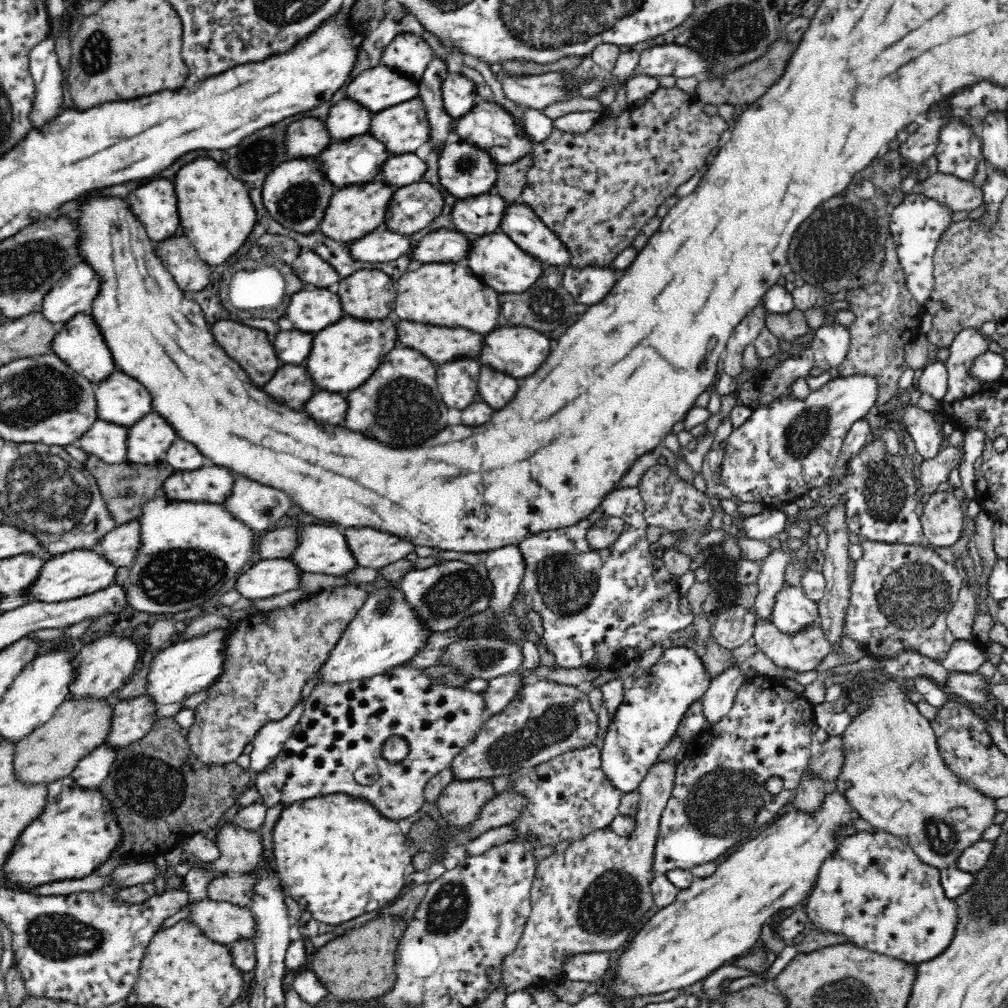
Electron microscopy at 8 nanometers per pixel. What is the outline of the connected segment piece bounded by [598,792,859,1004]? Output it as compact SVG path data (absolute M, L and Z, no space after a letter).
M838 792L825 796L822 806L819 807L817 811L791 811L782 815L782 818L779 818L778 822L774 822L768 830L763 830L762 834L758 834L753 839L742 843L742 846L717 865L714 874L710 874L710 876L706 876L706 878L696 877L689 888L680 890L672 904L668 904L668 906L659 909L651 915L650 920L646 922L645 928L638 930L636 936L629 941L629 945L626 946L624 950L620 951L618 955L612 957L612 970L610 970L609 976L599 981L599 991L604 993L604 997L612 1004L617 1001L623 1002L625 1000L629 1000L633 1003L633 1000L638 997L662 994L663 992L668 992L668 990L683 990L687 986L692 986L695 982L705 979L715 970L724 966L726 962L732 962L736 956L742 957L744 954L749 953L755 946L759 945L762 924L766 924L766 920L768 920L774 912L778 912L778 910L782 910L782 908L792 908L792 906L800 904L800 902L806 898L806 894L811 892L812 888L815 888L816 874L818 874L821 869L821 864L830 854L840 848L838 844L834 842L832 832L834 832L836 828L840 830L840 826L850 824L854 818L859 818L858 811L850 810L848 801L844 799L842 794L838 794Z

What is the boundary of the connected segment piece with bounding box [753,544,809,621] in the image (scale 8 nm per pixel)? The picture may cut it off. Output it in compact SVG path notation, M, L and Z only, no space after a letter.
M803 544L791 555L774 545L774 549L771 549L762 560L755 562L758 564L759 571L756 581L758 592L753 606L756 608L756 615L762 616L762 619L771 621L772 604L776 600L776 594L782 590L784 584L787 584L784 580L784 570L786 570L786 563L792 557L800 560L808 558L808 545Z

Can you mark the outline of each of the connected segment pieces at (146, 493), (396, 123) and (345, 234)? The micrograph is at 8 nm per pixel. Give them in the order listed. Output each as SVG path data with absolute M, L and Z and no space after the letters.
M89 455L85 467L97 480L102 498L106 500L106 509L109 510L110 516L113 517L117 526L137 519L144 509L145 502L152 501L156 496L161 496L162 482L165 482L166 478L175 472L164 460L150 464L128 461L107 463L94 455Z
M414 97L374 113L370 134L386 142L390 154L408 154L429 142L432 127L424 103Z
M375 179L368 184L348 186L338 190L330 200L330 208L326 208L326 214L322 217L318 232L336 242L350 243L370 234L372 230L381 229L384 225L382 222L385 222L385 217L388 216L386 206L390 202L390 196L394 194L390 188L392 188L390 184L382 184L382 181L376 182Z

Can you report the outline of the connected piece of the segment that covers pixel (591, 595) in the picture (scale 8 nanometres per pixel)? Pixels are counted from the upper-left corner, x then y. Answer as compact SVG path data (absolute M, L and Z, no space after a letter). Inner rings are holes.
M621 487L613 490L609 495L604 497L601 505L588 518L581 520L569 527L562 527L558 530L539 531L538 534L528 535L526 540L519 544L522 557L524 557L525 571L521 590L523 592L524 603L527 609L538 613L542 618L542 629L544 629L543 640L548 645L548 649L552 651L555 657L555 662L562 666L562 668L582 668L582 666L604 668L617 668L625 661L638 660L646 650L653 646L662 645L662 642L670 639L670 635L675 632L682 631L686 626L693 622L693 614L682 614L678 610L678 600L680 600L680 591L678 591L678 577L675 577L668 569L664 570L664 563L662 558L656 557L650 551L651 543L646 539L646 528L649 524L644 518L644 499L637 487ZM602 517L618 517L624 521L624 530L622 534L616 539L616 542L608 548L592 548L592 545L587 539L587 530Z

